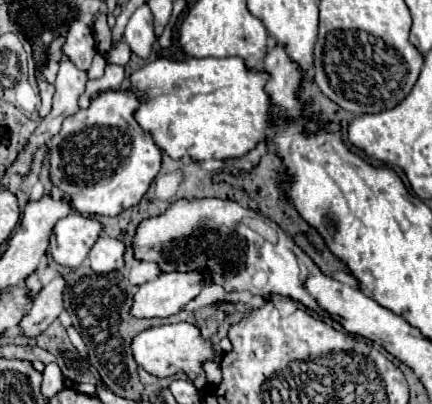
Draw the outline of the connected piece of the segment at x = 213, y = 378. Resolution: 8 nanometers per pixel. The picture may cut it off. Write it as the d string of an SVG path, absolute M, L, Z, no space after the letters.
M204 361L204 373L206 373L206 379L210 385L220 383L222 371L220 371L220 365L216 361Z

